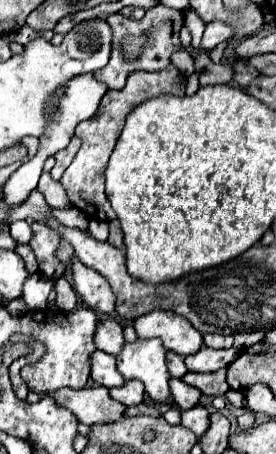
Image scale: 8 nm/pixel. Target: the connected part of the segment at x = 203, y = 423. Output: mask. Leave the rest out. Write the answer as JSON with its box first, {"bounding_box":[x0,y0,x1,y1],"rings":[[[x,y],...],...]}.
{"bounding_box":[181,404,209,438],"rings":[[[195,404],[193,408],[181,412],[181,426],[189,428],[197,438],[203,436],[203,432],[207,430],[207,420],[209,420],[209,412],[201,404]]]}

